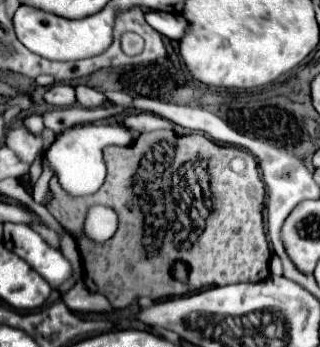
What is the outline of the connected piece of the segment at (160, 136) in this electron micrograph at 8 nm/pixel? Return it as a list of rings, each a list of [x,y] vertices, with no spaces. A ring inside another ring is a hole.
[[[155,130],[141,134],[131,146],[107,146],[103,150],[107,178],[99,188],[99,204],[111,206],[119,216],[119,228],[113,238],[103,244],[89,240],[79,226],[79,234],[73,234],[77,250],[81,254],[83,280],[89,290],[109,298],[113,308],[127,308],[135,298],[149,296],[153,300],[173,298],[197,292],[207,286],[225,286],[235,282],[257,282],[259,272],[269,274],[269,244],[263,228],[263,198],[265,186],[257,172],[257,162],[251,152],[235,146],[219,146],[207,150],[207,138],[203,134],[191,134],[195,138],[197,162],[183,162],[183,140],[173,130]],[[183,260],[189,264],[189,278],[179,282],[171,274],[171,266]]]

